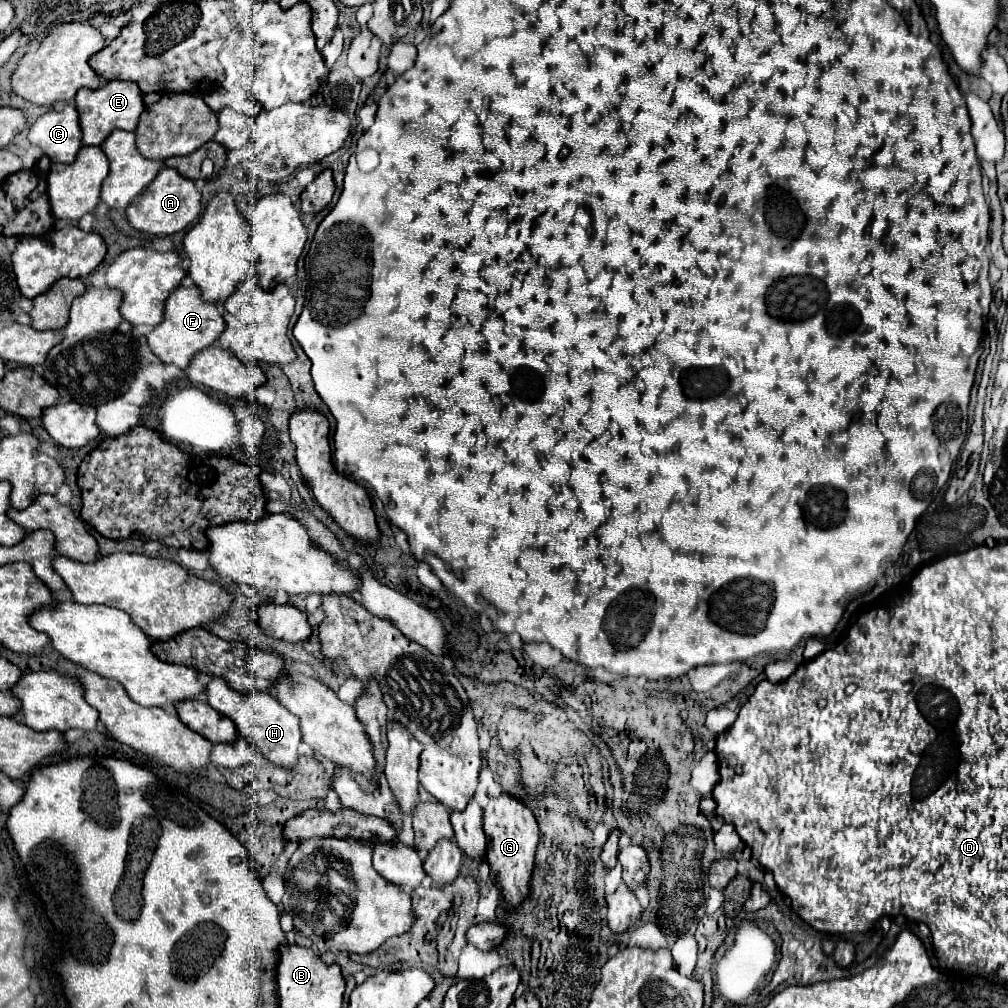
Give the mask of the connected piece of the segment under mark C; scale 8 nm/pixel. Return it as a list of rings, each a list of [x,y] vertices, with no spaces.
[[[68,104],[62,112],[46,112],[32,126],[28,140],[42,148],[52,162],[70,164],[82,148],[82,132],[78,112],[74,104]]]

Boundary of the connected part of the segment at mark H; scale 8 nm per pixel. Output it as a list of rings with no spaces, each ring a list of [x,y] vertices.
[[[212,678],[206,686],[204,694],[208,696],[208,704],[228,716],[234,724],[238,734],[242,734],[254,748],[258,748],[270,762],[278,766],[294,766],[298,760],[298,744],[302,740],[298,718],[290,714],[272,694],[268,692],[236,692],[228,688],[224,678]]]

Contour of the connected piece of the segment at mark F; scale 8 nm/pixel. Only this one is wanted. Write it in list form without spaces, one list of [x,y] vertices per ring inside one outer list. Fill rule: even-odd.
[[[178,286],[166,300],[162,322],[148,334],[148,344],[162,362],[172,362],[184,370],[194,354],[214,344],[214,340],[222,334],[224,326],[226,324],[222,314],[218,312],[218,306],[214,302],[206,302],[198,286]]]

